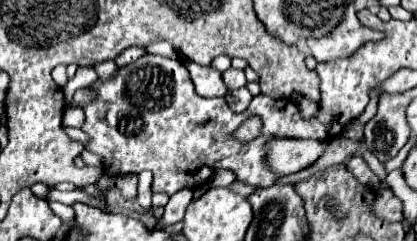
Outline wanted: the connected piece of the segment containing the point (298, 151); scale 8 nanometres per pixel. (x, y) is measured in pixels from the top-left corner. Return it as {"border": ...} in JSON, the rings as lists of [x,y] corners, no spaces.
{"border":[[[272,139],[270,155],[266,163],[272,165],[272,171],[290,175],[314,165],[326,149],[326,143],[314,139]]]}

